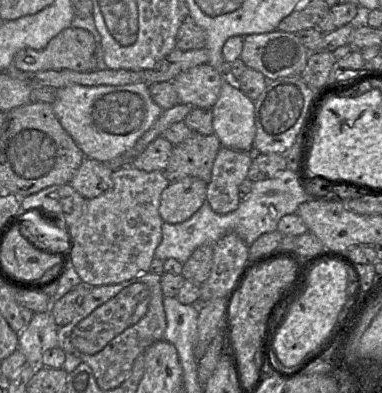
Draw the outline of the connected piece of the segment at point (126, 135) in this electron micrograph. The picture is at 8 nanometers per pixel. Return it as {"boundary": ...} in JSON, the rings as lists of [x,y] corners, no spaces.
{"boundary":[[[145,82],[117,86],[74,84],[61,87],[56,90],[52,107],[60,124],[85,157],[103,163],[113,162],[132,148],[163,112],[153,101],[149,84]]]}

